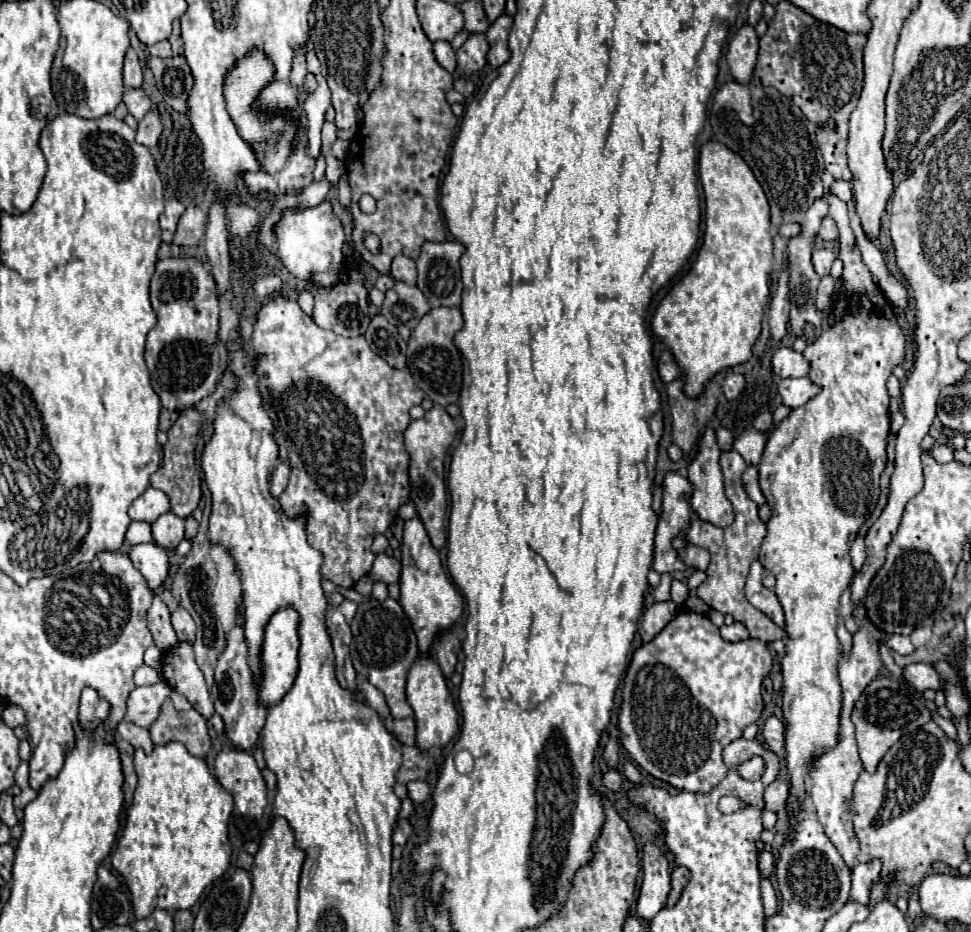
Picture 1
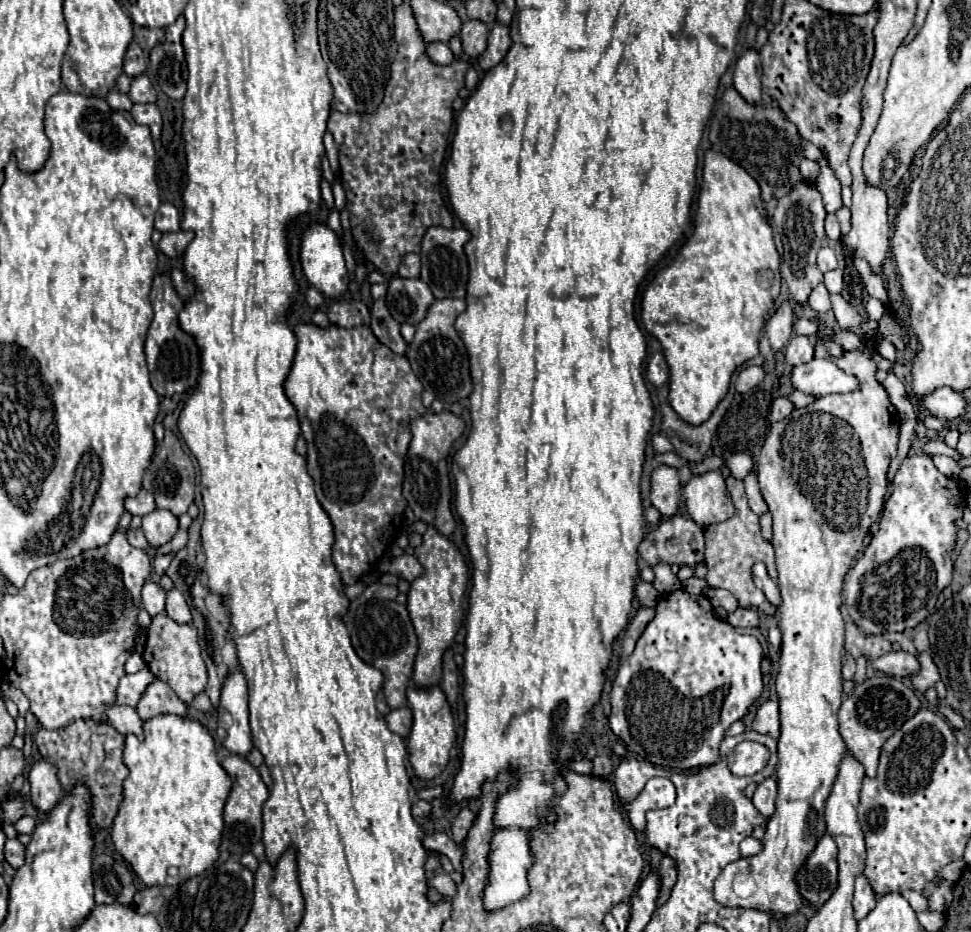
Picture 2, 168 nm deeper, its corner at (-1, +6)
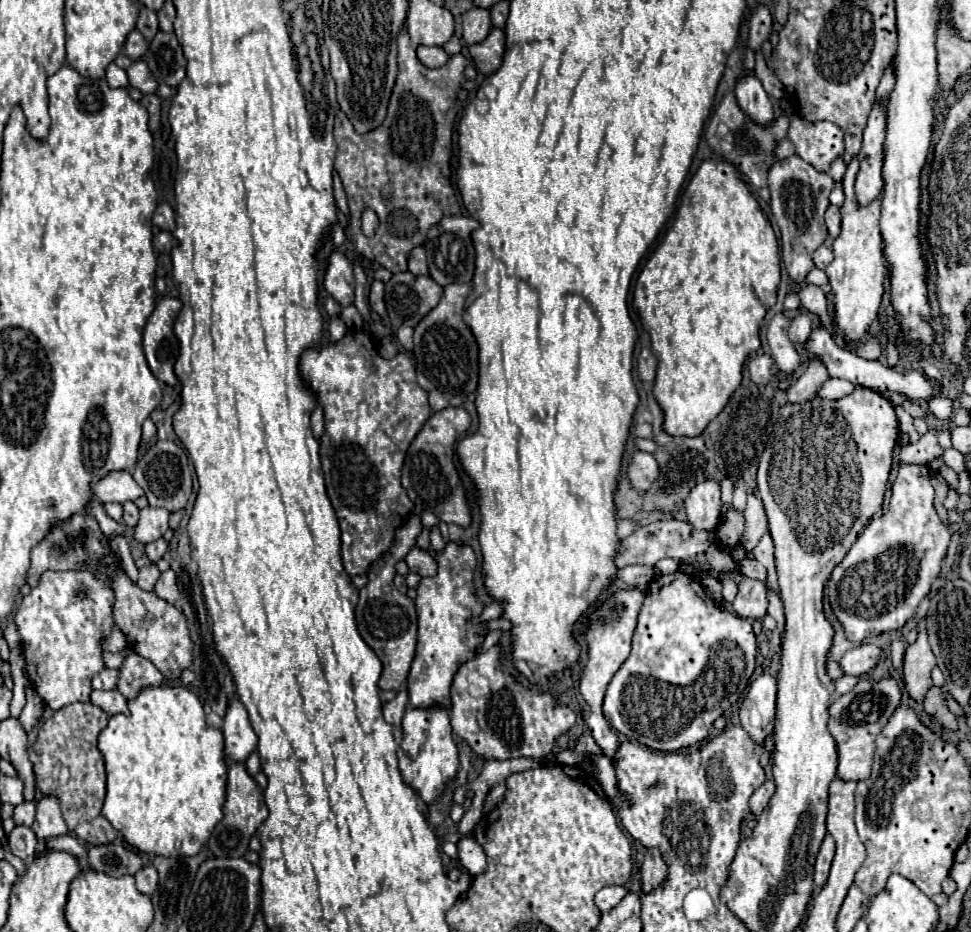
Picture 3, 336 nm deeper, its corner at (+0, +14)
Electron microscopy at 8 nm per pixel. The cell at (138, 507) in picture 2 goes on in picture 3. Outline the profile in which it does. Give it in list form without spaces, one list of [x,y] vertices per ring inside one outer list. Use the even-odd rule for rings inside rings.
[[[110,471],[106,477],[90,485],[92,493],[96,499],[102,503],[124,503],[124,501],[134,501],[138,499],[144,491],[140,485],[134,481],[130,471]]]

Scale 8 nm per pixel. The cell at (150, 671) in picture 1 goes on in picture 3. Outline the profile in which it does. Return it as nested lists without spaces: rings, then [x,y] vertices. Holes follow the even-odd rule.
[[[124,649],[124,651],[120,651],[120,653],[110,653],[110,651],[102,651],[102,661],[104,661],[104,665],[106,667],[114,667],[114,669],[118,669],[120,665],[122,665],[122,661],[124,661],[124,655],[128,653],[128,649]]]

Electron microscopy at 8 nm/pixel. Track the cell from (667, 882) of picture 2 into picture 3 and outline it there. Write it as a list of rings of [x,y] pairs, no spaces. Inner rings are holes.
[[[646,849],[642,867],[640,867],[640,881],[642,881],[642,891],[650,893],[652,889],[656,889],[656,885],[660,885],[660,881],[664,881],[668,873],[668,867],[664,865],[660,851],[658,849]]]

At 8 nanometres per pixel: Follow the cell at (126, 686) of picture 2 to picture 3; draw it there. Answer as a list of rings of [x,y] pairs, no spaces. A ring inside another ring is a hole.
[[[102,669],[96,675],[96,681],[100,683],[102,689],[114,689],[116,687],[116,677],[118,677],[118,669]]]

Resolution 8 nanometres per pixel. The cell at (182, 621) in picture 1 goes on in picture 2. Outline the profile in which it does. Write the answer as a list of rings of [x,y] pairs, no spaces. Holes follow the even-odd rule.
[[[177,589],[167,591],[167,609],[165,611],[177,623],[187,623],[187,625],[191,623],[191,611],[187,607],[187,601],[181,595],[181,591],[177,591]]]

